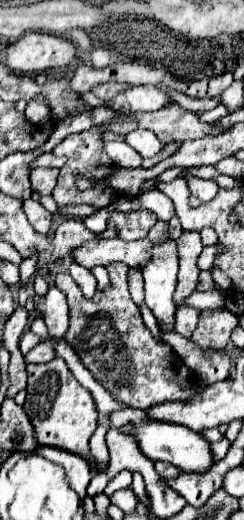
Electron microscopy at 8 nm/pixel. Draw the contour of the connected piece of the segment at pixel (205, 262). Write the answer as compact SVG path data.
M216 244L215 246L204 247L197 261L198 268L203 271L211 269L215 259L214 255L219 250L225 250L224 246Z

